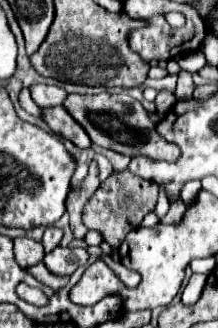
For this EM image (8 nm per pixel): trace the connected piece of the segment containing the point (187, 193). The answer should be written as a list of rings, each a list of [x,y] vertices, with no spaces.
[[[190,181],[190,183],[186,183],[186,187],[182,189],[182,201],[184,201],[184,205],[186,205],[186,207],[194,205],[194,199],[198,197],[200,189],[202,189],[200,181]]]

